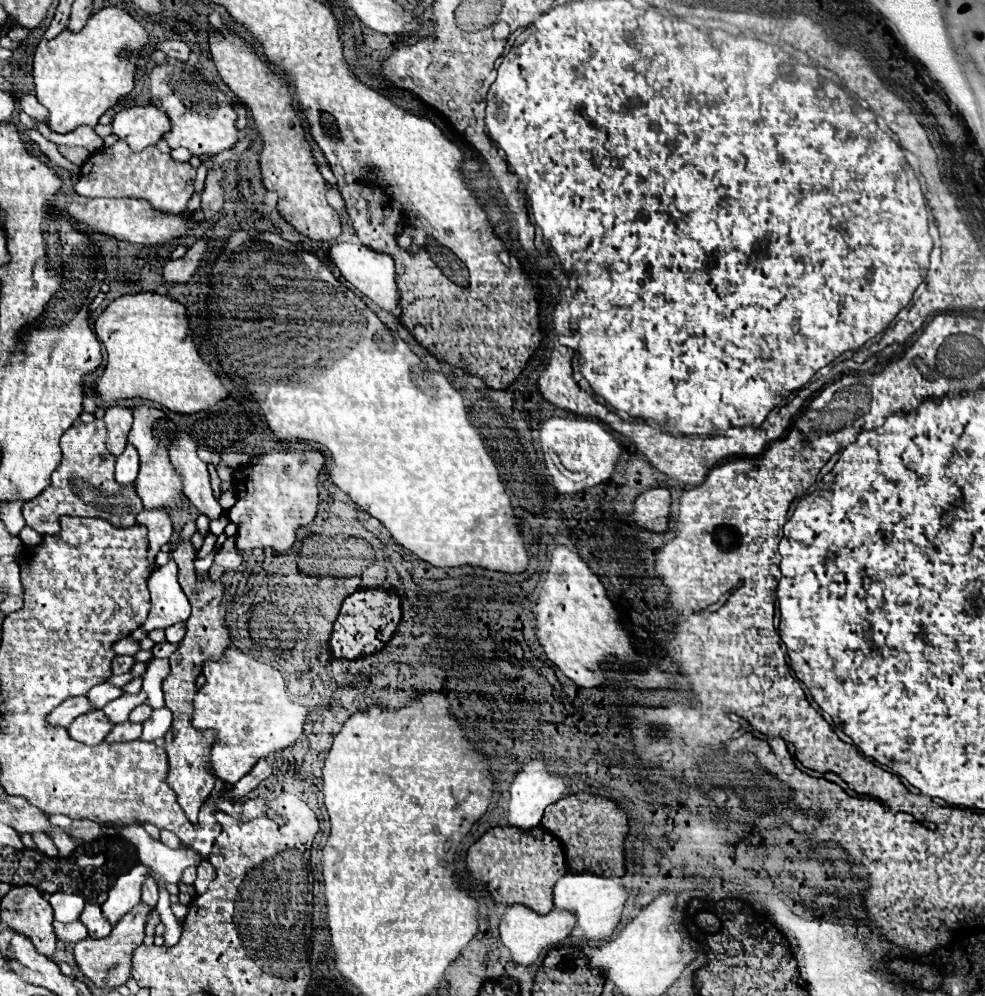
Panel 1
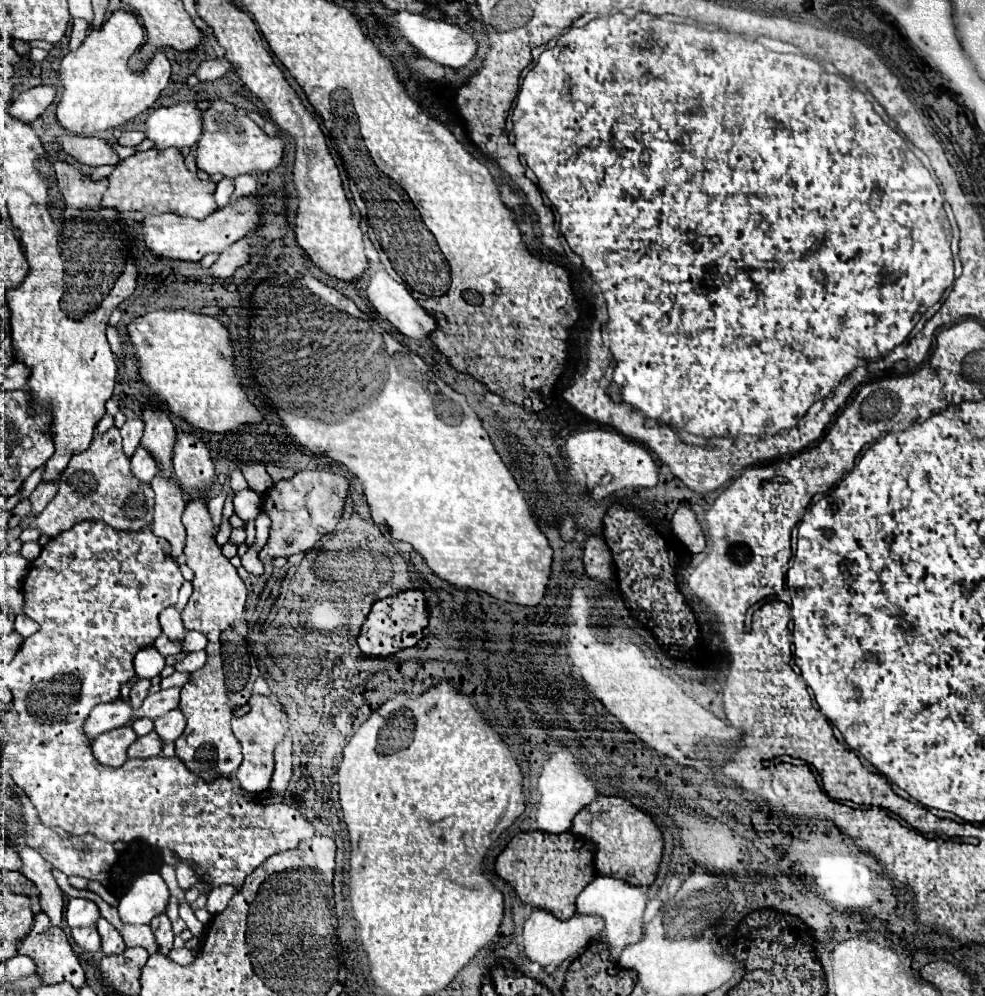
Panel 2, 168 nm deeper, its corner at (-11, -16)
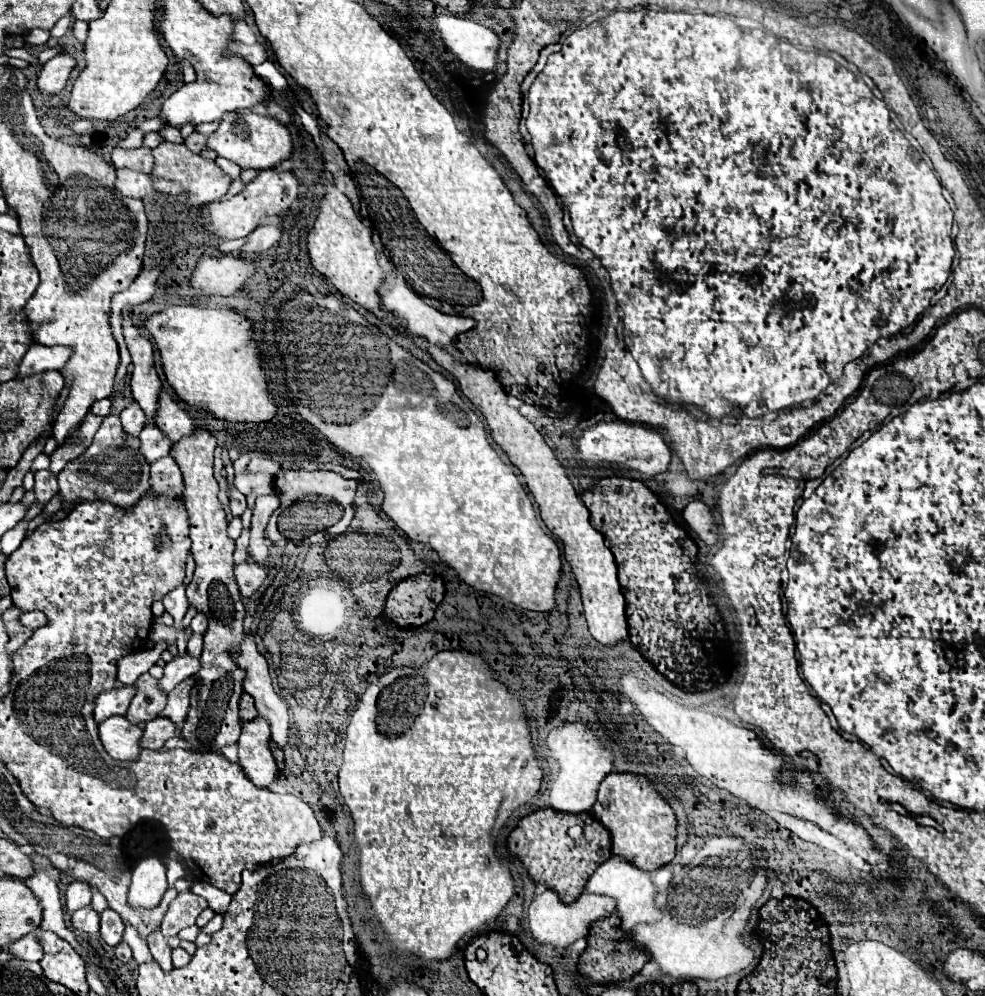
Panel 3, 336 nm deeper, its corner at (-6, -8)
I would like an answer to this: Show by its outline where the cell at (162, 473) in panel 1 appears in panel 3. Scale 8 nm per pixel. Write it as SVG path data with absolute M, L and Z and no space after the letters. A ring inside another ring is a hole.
M122 310L122 326L124 340L128 344L134 372L132 372L132 394L134 400L146 414L146 422L152 424L158 410L158 396L162 390L162 382L154 370L154 348L142 330L138 330L130 320L130 310Z

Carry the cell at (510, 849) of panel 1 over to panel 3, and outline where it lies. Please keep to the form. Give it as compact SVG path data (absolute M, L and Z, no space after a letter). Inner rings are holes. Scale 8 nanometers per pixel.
M550 808L536 810L526 818L522 818L518 826L512 830L506 846L528 870L528 876L534 882L540 882L546 888L552 888L554 892L558 892L564 904L574 902L584 892L584 884L592 876L592 872L602 862L606 862L606 858L612 856L610 834L590 812L564 814L564 812L554 812ZM572 824L578 824L584 828L584 836L580 840L572 840L566 834Z

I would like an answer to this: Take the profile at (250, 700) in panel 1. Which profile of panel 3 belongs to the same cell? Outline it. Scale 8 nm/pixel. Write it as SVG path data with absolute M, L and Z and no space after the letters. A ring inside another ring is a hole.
M256 716L242 724L238 762L248 780L260 788L270 786L276 780L278 768L270 750L270 722L264 716Z

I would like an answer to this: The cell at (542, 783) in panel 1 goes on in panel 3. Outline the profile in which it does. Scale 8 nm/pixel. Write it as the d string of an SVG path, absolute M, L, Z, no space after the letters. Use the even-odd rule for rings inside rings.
M556 728L548 734L546 754L548 758L554 758L558 764L556 778L550 782L548 808L566 814L580 814L590 810L590 806L594 804L598 784L612 772L612 750L602 746L598 740L594 742L592 748L590 744L592 742L580 738L580 742L570 742L570 746L566 746L566 734L562 734L562 728Z

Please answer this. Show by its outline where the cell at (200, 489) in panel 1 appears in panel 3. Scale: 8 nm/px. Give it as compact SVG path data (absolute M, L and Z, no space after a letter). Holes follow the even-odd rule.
M164 390L160 394L160 408L154 424L172 440L172 444L186 436L194 436L196 432L190 416Z

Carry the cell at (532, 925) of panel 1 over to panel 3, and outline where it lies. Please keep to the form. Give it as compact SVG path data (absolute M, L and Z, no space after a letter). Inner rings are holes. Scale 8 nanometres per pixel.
M542 890L532 900L532 904L528 908L528 926L530 926L532 938L538 944L550 944L556 948L566 948L572 942L576 942L578 938L586 938L590 924L600 920L600 918L610 916L614 912L614 908L616 908L616 902L608 896L596 896L596 894L584 892L576 902L562 904L554 890Z

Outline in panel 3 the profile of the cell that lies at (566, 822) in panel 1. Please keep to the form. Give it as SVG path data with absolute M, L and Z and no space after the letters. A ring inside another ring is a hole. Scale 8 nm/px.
M608 774L598 788L598 800L590 814L610 832L612 854L630 860L644 872L658 870L668 864L676 852L676 816L666 800L652 788L652 784L634 774Z

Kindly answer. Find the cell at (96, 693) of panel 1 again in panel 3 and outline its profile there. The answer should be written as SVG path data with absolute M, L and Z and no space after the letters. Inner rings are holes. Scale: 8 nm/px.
M156 644L152 652L134 652L134 654L128 654L124 658L118 660L118 680L122 684L134 684L134 680L148 672L152 664L156 664L156 660L160 658L162 650L166 648L166 644Z

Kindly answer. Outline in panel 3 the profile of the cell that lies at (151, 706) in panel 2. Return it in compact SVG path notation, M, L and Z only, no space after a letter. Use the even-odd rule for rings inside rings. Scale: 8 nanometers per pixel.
M184 654L184 656L176 656L172 662L168 662L164 666L164 676L158 680L158 688L168 694L174 690L176 684L180 684L182 680L186 680L188 676L196 674L200 668L200 662L198 658L192 658L190 654Z

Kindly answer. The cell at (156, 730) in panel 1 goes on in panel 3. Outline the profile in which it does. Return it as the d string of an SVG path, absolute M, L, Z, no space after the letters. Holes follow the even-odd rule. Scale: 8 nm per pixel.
M192 678L180 682L180 684L168 694L168 704L166 704L166 708L162 710L162 714L160 714L160 716L164 716L164 718L170 718L178 728L182 726L182 722L184 722L184 718L186 718L186 712L188 712L188 704L190 704L188 694L190 694L190 688L192 688L192 686L194 686L194 680L192 680Z

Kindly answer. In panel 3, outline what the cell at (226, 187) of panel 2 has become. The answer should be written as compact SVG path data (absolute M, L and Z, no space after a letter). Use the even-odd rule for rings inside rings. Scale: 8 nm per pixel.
M216 158L216 164L232 178L232 180L236 180L238 176L240 176L240 166L238 164L234 164L234 162L230 162L230 160L226 160L226 158Z

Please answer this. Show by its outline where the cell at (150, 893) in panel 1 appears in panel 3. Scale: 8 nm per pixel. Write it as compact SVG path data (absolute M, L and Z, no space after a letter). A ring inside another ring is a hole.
M160 928L154 930L150 936L148 936L148 946L150 946L150 952L152 952L152 958L158 960L158 964L162 966L162 970L170 970L172 968L172 960L170 960L170 946L166 942L166 938L162 936Z

